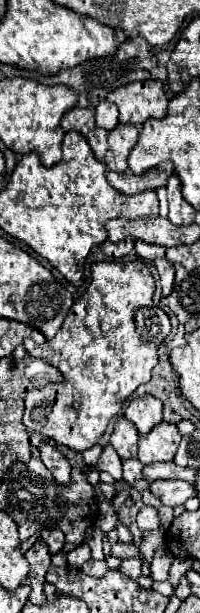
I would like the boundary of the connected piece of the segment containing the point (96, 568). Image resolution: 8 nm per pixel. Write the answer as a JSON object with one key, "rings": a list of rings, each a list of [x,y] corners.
{"rings":[[[89,560],[89,562],[85,562],[85,566],[81,568],[83,572],[87,572],[87,574],[97,574],[97,576],[103,576],[109,568],[107,568],[107,562],[105,560]]]}

